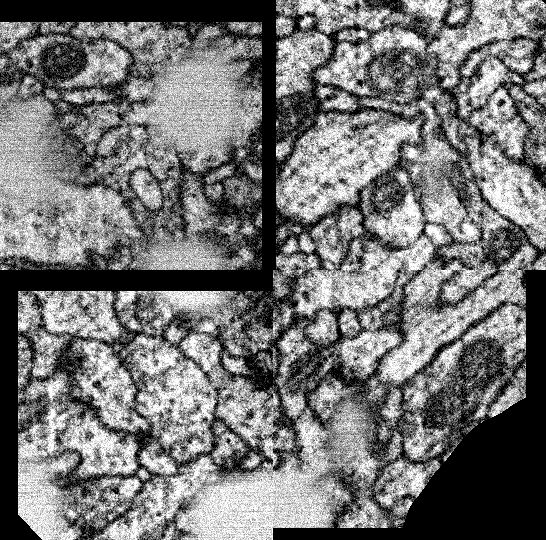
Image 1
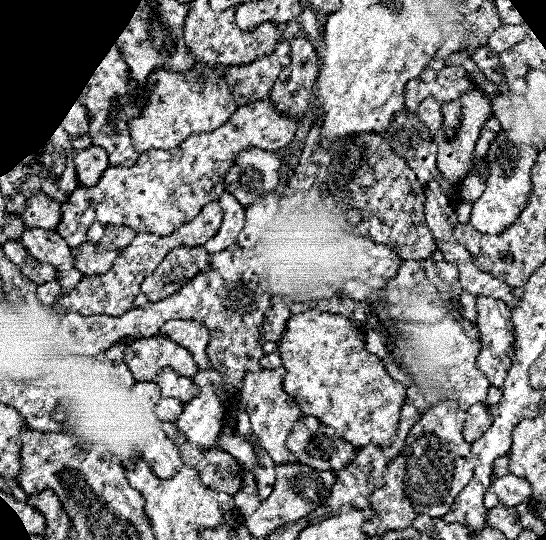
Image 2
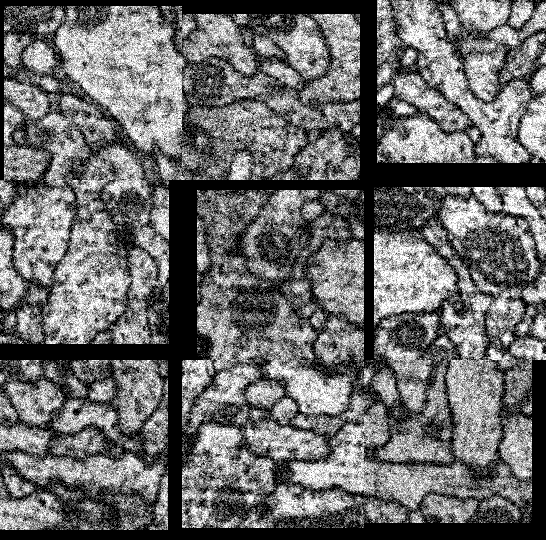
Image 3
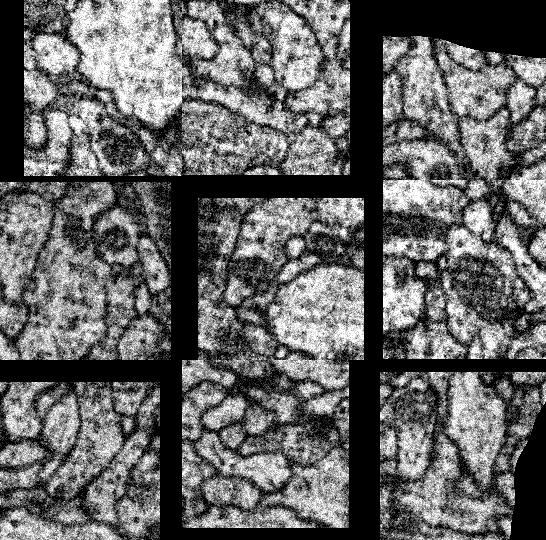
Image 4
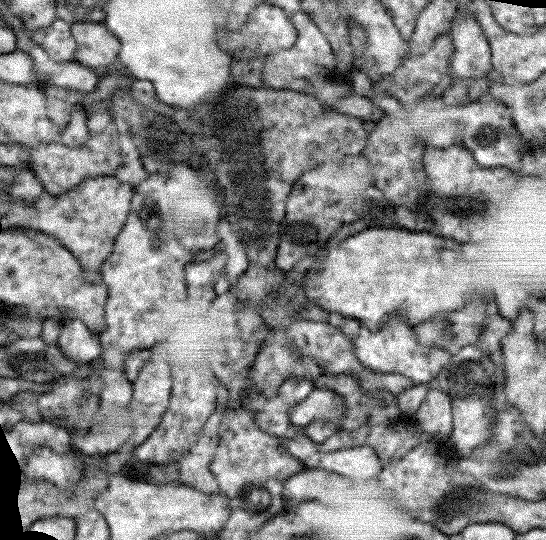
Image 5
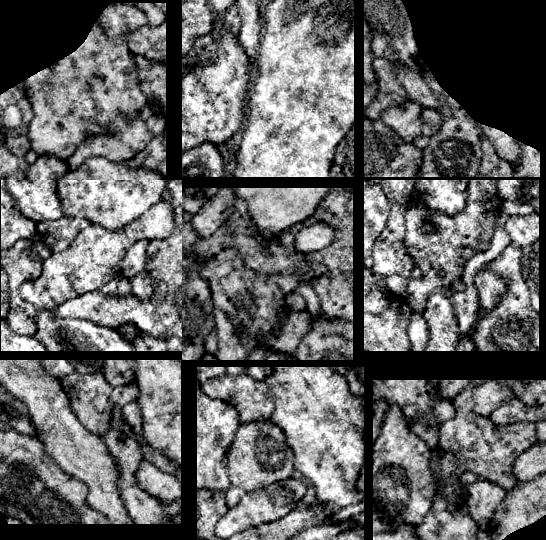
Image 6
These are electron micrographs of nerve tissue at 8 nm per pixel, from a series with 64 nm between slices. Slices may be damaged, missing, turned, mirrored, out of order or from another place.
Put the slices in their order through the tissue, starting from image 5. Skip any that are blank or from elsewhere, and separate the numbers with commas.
5, 4, 2, 3, 1, 6

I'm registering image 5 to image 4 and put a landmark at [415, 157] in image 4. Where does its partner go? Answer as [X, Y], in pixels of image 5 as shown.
[461, 120]

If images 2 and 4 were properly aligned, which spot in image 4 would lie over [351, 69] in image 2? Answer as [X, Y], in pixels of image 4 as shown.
[130, 82]

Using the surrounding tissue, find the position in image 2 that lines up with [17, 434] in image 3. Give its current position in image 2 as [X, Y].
[3, 216]

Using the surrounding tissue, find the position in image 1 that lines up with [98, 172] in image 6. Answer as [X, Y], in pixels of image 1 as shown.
[147, 401]

